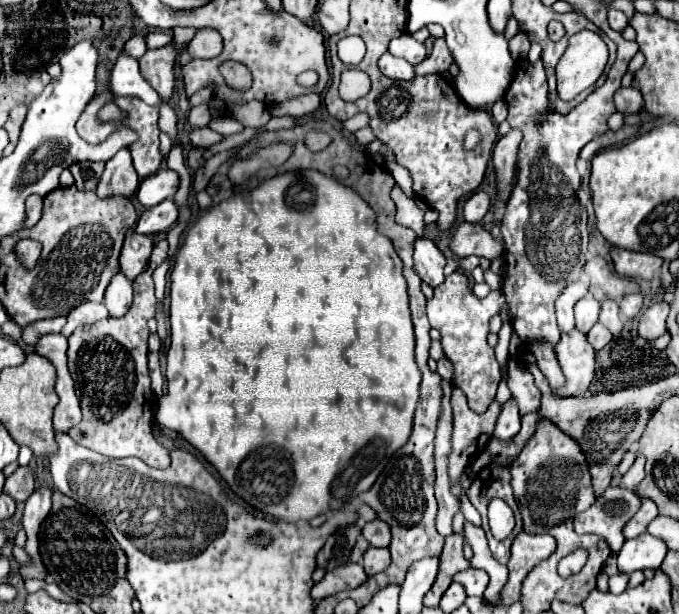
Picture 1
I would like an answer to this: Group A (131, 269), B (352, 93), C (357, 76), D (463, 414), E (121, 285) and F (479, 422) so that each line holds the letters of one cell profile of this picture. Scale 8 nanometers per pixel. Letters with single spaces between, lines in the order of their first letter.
A
B C
D F
E

